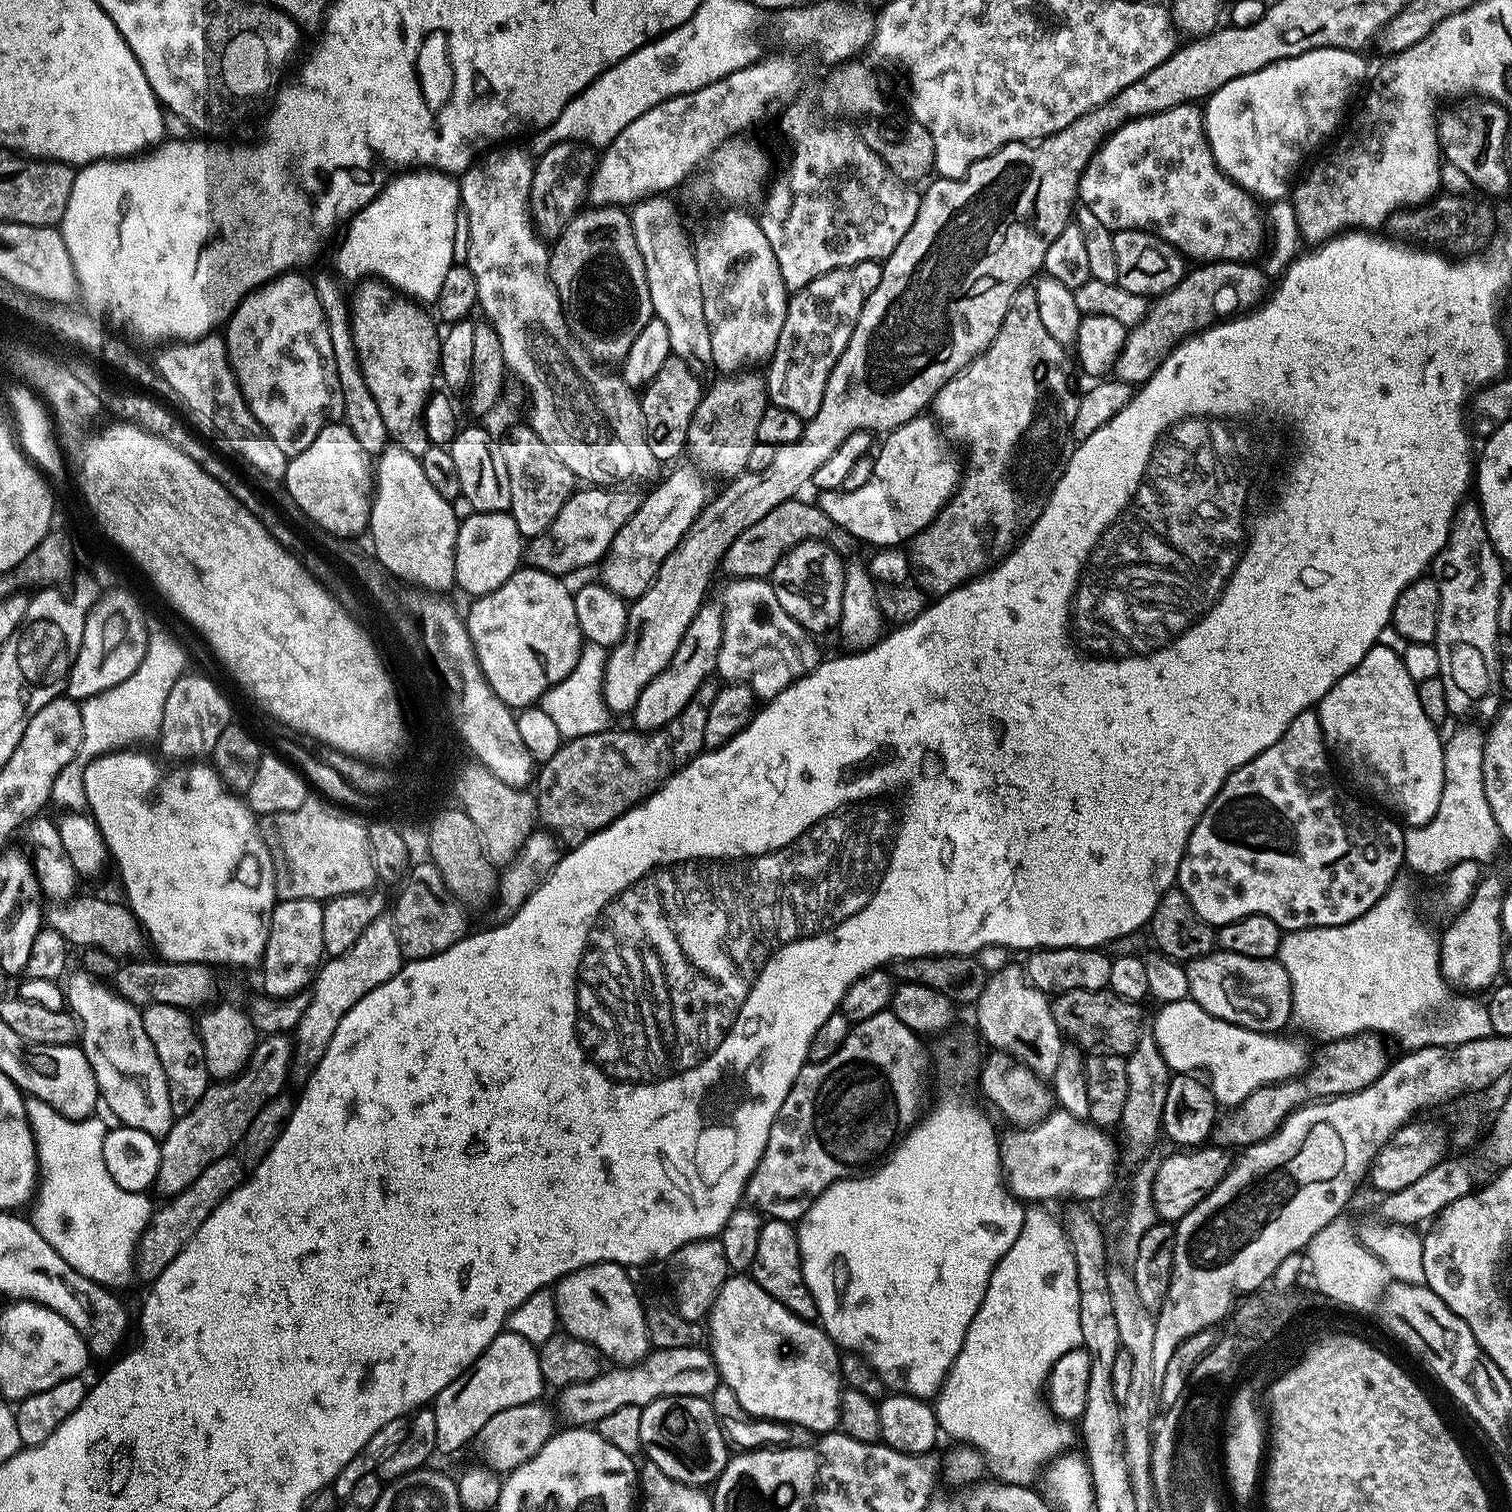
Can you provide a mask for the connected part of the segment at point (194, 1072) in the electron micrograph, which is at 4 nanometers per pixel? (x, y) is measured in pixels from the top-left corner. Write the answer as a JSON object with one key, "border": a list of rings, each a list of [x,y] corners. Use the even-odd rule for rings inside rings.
{"border":[[[150,1004],[143,1009],[146,1034],[150,1034],[150,1042],[154,1042],[154,1050],[158,1054],[158,1062],[162,1062],[162,1070],[168,1079],[170,1094],[170,1110],[173,1117],[185,1116],[198,1106],[202,1094],[206,1094],[210,1077],[206,1070],[204,1047],[200,1041],[197,1025],[183,1008]]]}

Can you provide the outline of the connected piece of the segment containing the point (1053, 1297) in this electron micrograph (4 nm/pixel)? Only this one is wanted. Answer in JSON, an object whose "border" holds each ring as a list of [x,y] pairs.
{"border":[[[1032,1206],[1025,1211],[1022,1230],[990,1274],[984,1301],[966,1330],[962,1350],[934,1397],[939,1431],[960,1440],[956,1442],[967,1442],[985,1457],[988,1455],[997,1467],[997,1477],[1005,1484],[1027,1485],[1036,1467],[1039,1469],[1067,1449],[1064,1447],[1068,1444],[1069,1425],[1052,1415],[1042,1389],[1054,1362],[1082,1345],[1074,1254],[1063,1223],[1044,1208],[1047,1207]]]}

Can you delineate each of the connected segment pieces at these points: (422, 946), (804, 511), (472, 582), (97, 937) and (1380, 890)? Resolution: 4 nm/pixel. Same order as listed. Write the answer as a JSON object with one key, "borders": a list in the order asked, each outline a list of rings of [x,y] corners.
{"borders":[[[[413,863],[403,884],[404,893],[401,894],[396,909],[391,909],[390,915],[396,923],[398,942],[405,961],[421,960],[434,954],[442,954],[442,950],[450,950],[450,946],[457,944],[466,935],[469,928],[464,921],[465,905],[445,886],[442,874],[435,864]]],[[[793,498],[782,502],[782,506],[774,506],[762,522],[754,522],[750,530],[738,534],[738,538],[726,550],[722,561],[722,572],[728,578],[738,580],[759,580],[771,577],[774,566],[794,546],[807,540],[824,540],[828,531],[833,531],[834,525],[827,514],[815,503],[807,504],[804,498]]],[[[509,511],[475,512],[459,525],[455,542],[455,585],[472,598],[492,593],[508,581],[521,565],[524,537]]],[[[76,894],[67,902],[52,902],[52,905],[49,908],[47,905],[46,908],[46,924],[66,937],[69,945],[80,944],[79,946],[101,948],[117,958],[135,957],[135,952],[140,948],[140,940],[142,941],[140,923],[123,903],[99,900],[96,896]]],[[[1309,710],[1298,714],[1298,718],[1290,722],[1286,734],[1282,734],[1282,738],[1274,742],[1274,746],[1262,750],[1262,754],[1258,754],[1250,762],[1246,762],[1246,766],[1234,770],[1234,774],[1226,778],[1222,790],[1218,790],[1210,806],[1206,806],[1198,826],[1194,826],[1190,834],[1188,851],[1185,852],[1180,863],[1180,872],[1176,875],[1176,884],[1180,891],[1186,894],[1186,898],[1190,898],[1190,906],[1198,910],[1198,914],[1207,924],[1219,926],[1226,922],[1234,922],[1238,918],[1246,918],[1257,912],[1266,918],[1274,918],[1274,922],[1278,922],[1278,926],[1284,932],[1297,932],[1303,928],[1342,926],[1366,914],[1366,910],[1370,910],[1370,906],[1374,906],[1374,902],[1378,902],[1378,898],[1385,896],[1388,889],[1397,883],[1396,875],[1399,874],[1404,864],[1405,829],[1395,819],[1392,821],[1387,820],[1384,816],[1375,816],[1374,813],[1367,812],[1362,805],[1347,800],[1340,793],[1339,786],[1332,781],[1332,768],[1328,765],[1328,756],[1330,757],[1330,749],[1324,743],[1319,715]]]]}

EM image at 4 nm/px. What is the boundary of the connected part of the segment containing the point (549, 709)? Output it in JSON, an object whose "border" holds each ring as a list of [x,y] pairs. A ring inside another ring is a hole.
{"border":[[[585,643],[580,649],[574,670],[562,678],[540,701],[538,707],[558,726],[558,734],[564,740],[573,740],[586,734],[598,734],[609,727],[610,713],[604,705],[604,667],[608,661],[609,649],[601,645]]]}

